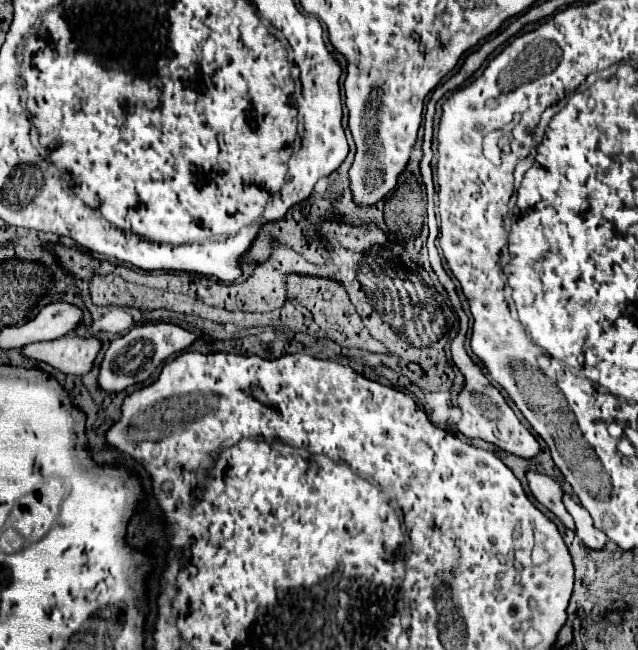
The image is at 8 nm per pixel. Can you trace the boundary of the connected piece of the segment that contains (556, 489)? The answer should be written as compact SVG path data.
M533 470L527 472L527 480L529 480L529 488L531 488L531 494L535 496L535 500L539 504L543 504L545 508L549 508L569 530L575 530L573 518L569 516L569 512L565 510L565 506L561 502L561 496L563 496L561 486L555 480L551 480L549 476L533 472Z

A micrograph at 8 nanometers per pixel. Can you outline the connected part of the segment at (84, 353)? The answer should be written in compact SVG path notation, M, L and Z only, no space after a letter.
M63 336L51 342L27 344L21 348L21 354L25 358L45 362L63 374L81 376L91 370L99 348L101 344L97 338Z

